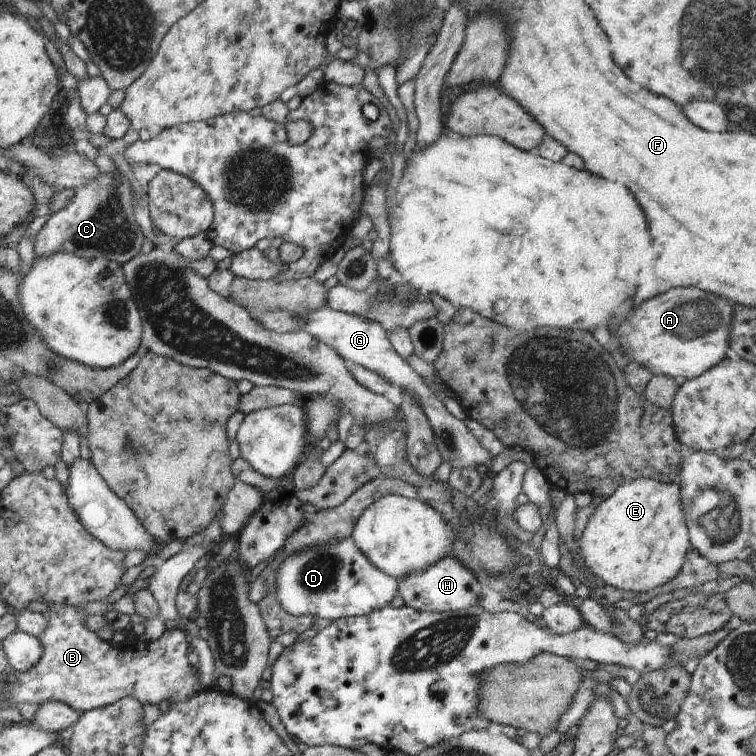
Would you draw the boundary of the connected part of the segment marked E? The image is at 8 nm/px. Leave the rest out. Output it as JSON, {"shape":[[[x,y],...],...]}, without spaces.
{"shape":[[[636,478],[621,484],[590,516],[581,539],[584,562],[605,584],[632,593],[646,593],[676,578],[686,553],[692,549],[686,526],[680,487],[677,483],[664,484],[647,478]]]}

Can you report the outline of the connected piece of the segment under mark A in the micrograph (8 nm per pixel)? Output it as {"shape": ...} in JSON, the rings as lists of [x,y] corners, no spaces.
{"shape":[[[676,288],[676,290],[667,290],[664,294],[656,295],[645,303],[635,302],[632,308],[630,308],[628,319],[620,326],[619,335],[622,348],[624,348],[623,350],[626,350],[626,354],[630,356],[632,362],[636,362],[639,365],[646,367],[654,375],[664,375],[673,379],[695,379],[697,376],[700,376],[702,373],[715,367],[721,360],[724,360],[724,357],[727,357],[726,350],[731,347],[729,345],[731,326],[728,324],[733,314],[733,308],[731,306],[732,303],[727,299],[716,298],[716,296],[712,296],[712,294],[708,294],[708,292],[702,292],[702,290],[698,290],[698,288],[680,288],[680,290]]]}

